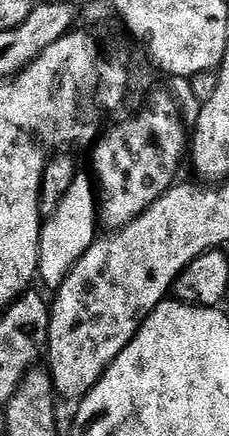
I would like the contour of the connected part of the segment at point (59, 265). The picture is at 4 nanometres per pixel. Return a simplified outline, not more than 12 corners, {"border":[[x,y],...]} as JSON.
{"border":[[75,177],[42,223],[38,278],[64,284],[96,241],[96,190]]}

